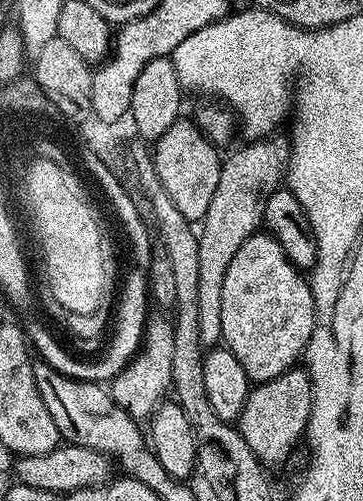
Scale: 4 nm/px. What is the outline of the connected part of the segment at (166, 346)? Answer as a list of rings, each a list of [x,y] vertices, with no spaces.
[[[156,312],[150,313],[146,320],[145,335],[141,341],[141,347],[137,354],[130,359],[128,366],[119,371],[108,383],[109,395],[117,401],[119,408],[123,408],[132,418],[152,419],[153,411],[170,393],[173,384],[171,368],[174,357],[173,322],[170,319],[165,319],[161,314],[156,314]]]

